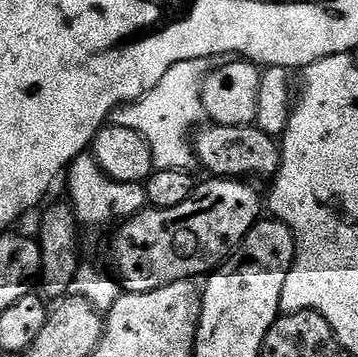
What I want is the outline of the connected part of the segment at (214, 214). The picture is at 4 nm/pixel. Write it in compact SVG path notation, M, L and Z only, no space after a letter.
M211 177L206 181L210 182L195 185L194 194L184 204L163 210L141 210L113 231L112 274L125 293L152 292L173 282L209 275L238 249L244 236L263 217L264 198L258 195L254 187L257 185L240 178Z

